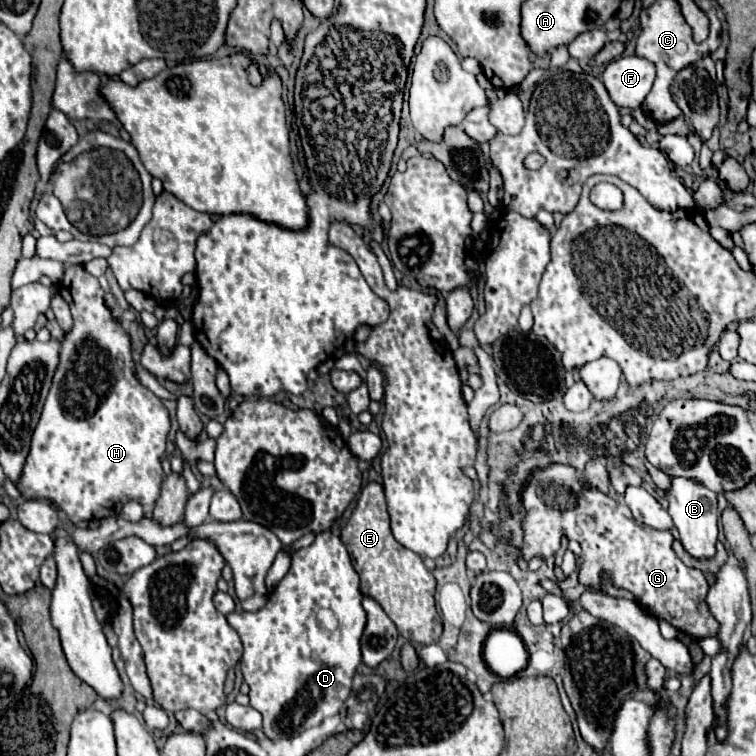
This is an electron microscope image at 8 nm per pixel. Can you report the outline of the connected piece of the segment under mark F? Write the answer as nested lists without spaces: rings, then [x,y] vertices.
[[[625,56],[609,62],[601,78],[617,106],[639,108],[653,88],[655,64],[641,56]]]

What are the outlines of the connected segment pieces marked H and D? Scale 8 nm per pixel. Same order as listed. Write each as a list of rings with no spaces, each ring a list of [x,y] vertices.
[[[67,266],[67,272],[59,284],[59,294],[71,306],[73,330],[63,340],[61,364],[53,376],[53,386],[43,406],[41,420],[33,430],[29,456],[15,486],[23,498],[55,502],[65,510],[73,524],[119,514],[123,504],[129,500],[143,506],[153,506],[165,478],[161,456],[165,454],[167,434],[171,428],[167,408],[161,398],[137,382],[129,336],[121,324],[111,320],[109,310],[103,304],[99,280],[87,274],[81,266]]]
[[[321,532],[315,536],[315,542],[309,546],[309,548],[303,548],[303,550],[297,550],[293,556],[291,556],[291,568],[289,572],[285,574],[285,578],[277,584],[277,588],[271,592],[267,604],[257,610],[257,612],[233,612],[227,616],[229,624],[237,630],[237,634],[241,636],[243,640],[243,658],[241,658],[241,672],[243,672],[243,678],[245,682],[249,684],[251,692],[249,692],[249,698],[251,698],[251,706],[255,710],[261,712],[263,716],[263,732],[269,740],[277,742],[281,738],[289,738],[289,736],[295,736],[299,732],[305,732],[307,728],[313,728],[313,726],[319,726],[327,716],[333,716],[341,710],[343,702],[351,696],[351,682],[353,682],[353,676],[357,672],[357,666],[361,664],[361,636],[363,636],[363,630],[365,630],[365,624],[367,624],[367,614],[361,606],[361,600],[363,600],[363,594],[361,594],[361,588],[359,588],[359,574],[355,572],[353,564],[351,564],[351,558],[349,558],[349,552],[345,548],[345,544],[339,540],[339,536],[335,532]]]

